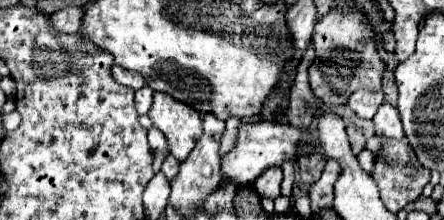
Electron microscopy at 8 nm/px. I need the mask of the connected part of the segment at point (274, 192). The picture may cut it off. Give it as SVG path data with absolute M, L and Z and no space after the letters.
M278 166L262 172L256 182L254 182L254 190L258 192L260 198L270 198L276 200L280 196L280 182L282 182L282 170Z

